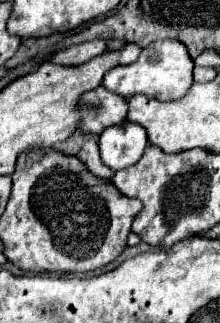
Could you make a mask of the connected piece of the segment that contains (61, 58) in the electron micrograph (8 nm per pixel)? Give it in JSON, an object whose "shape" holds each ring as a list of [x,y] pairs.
{"shape":[[[87,41],[73,47],[65,47],[63,51],[55,51],[55,55],[51,55],[49,61],[57,65],[81,65],[101,55],[105,49],[107,49],[105,41]]]}

